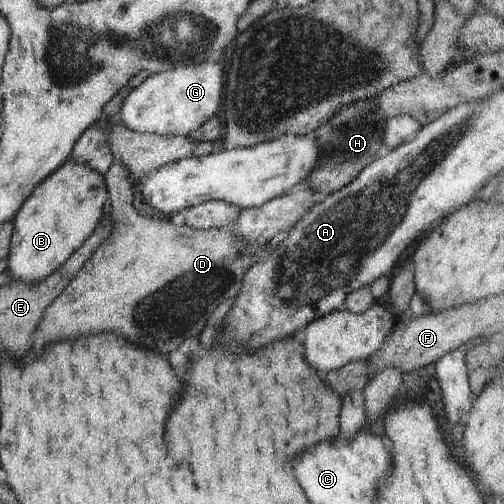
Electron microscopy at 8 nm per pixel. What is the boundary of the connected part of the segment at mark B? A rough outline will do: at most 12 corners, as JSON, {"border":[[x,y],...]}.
{"border":[[68,160],[16,212],[7,272],[42,282],[100,225],[103,175]]}

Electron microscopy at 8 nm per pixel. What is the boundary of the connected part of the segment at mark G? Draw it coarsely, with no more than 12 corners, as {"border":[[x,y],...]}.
{"border":[[216,61],[153,74],[116,119],[188,136],[221,113]]}

